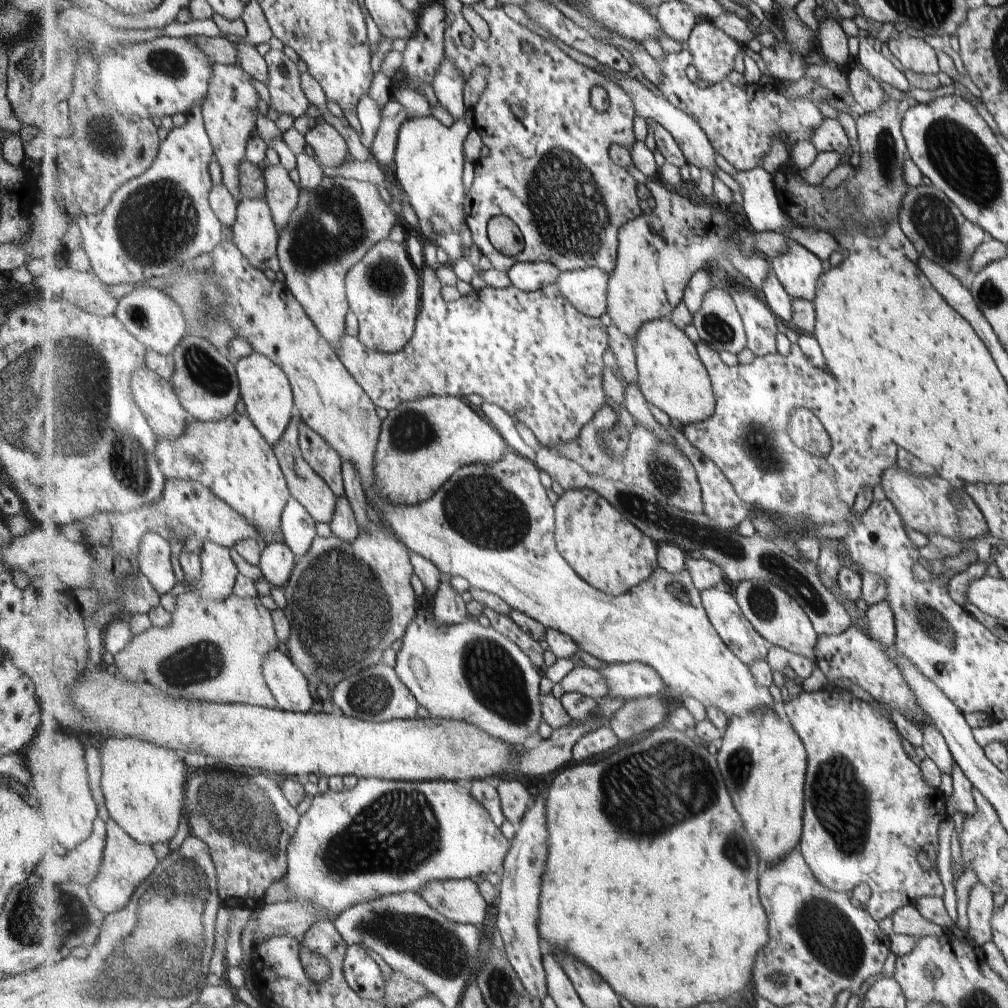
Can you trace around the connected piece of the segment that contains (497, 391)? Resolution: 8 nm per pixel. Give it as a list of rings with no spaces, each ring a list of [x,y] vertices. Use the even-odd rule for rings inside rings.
[[[424,266],[422,272],[422,300],[420,316],[416,320],[416,329],[410,342],[396,353],[383,353],[375,349],[368,349],[358,337],[351,336],[349,333],[342,336],[342,347],[336,350],[340,355],[343,364],[346,364],[347,370],[356,378],[358,383],[367,391],[367,394],[374,400],[376,406],[382,407],[387,411],[393,411],[400,403],[421,400],[430,396],[469,396],[473,392],[482,396],[484,402],[495,403],[504,408],[515,420],[525,424],[537,438],[542,446],[557,448],[559,443],[568,443],[581,436],[582,428],[597,414],[597,410],[605,404],[604,386],[602,383],[602,374],[606,367],[603,363],[605,350],[610,348],[610,336],[608,328],[601,322],[600,317],[590,317],[583,311],[580,311],[564,294],[558,284],[546,286],[544,289],[525,292],[515,285],[504,289],[495,287],[485,287],[484,289],[473,290],[468,296],[461,297],[457,302],[445,302],[442,297],[442,287],[434,276],[435,269]]]

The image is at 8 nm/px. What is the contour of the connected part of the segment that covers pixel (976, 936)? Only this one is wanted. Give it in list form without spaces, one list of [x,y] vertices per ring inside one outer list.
[[[977,882],[972,885],[968,892],[966,906],[967,936],[980,946],[992,940],[990,916],[993,911],[993,903],[991,897],[992,892]]]

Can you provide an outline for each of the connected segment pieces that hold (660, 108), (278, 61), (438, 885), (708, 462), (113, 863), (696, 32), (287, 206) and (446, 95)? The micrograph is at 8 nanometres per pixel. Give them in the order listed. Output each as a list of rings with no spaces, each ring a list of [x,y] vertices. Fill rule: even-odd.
[[[635,78],[621,80],[618,83],[623,86],[629,94],[632,94],[638,116],[652,118],[657,123],[662,124],[669,132],[673,133],[675,140],[677,140],[679,146],[683,149],[689,163],[694,164],[698,168],[707,168],[712,176],[715,176],[715,168],[717,168],[715,158],[717,158],[718,152],[715,150],[703,127],[695,118],[687,111],[677,108],[669,99],[665,100],[665,98],[653,94],[653,92],[645,88],[641,82],[637,82]]]
[[[269,49],[264,55],[270,69],[267,86],[271,95],[271,107],[279,112],[299,118],[307,112],[309,100],[301,88],[301,72],[283,50]]]
[[[476,880],[433,881],[419,892],[440,913],[458,923],[482,928],[489,903]]]
[[[646,399],[647,407],[654,420],[674,439],[679,450],[691,460],[691,464],[697,470],[700,483],[702,484],[703,500],[706,504],[703,514],[707,515],[711,520],[715,521],[725,529],[737,529],[737,526],[749,518],[751,508],[749,503],[739,496],[735,490],[734,484],[729,480],[729,477],[722,471],[720,466],[703,452],[699,450],[684,434],[683,430],[680,432],[674,428],[671,423],[671,417],[661,407],[656,407],[653,403],[649,403]]]
[[[112,818],[107,822],[107,842],[98,875],[88,884],[90,897],[106,914],[110,915],[130,903],[131,897],[140,884],[146,882],[158,867],[157,853],[152,844],[135,840],[122,826]]]
[[[699,19],[688,40],[688,48],[693,55],[693,66],[701,74],[699,82],[714,85],[729,76],[735,57],[744,51],[744,44],[729,38],[713,20]]]
[[[269,160],[263,168],[266,180],[265,198],[270,204],[280,234],[285,227],[288,227],[302,190],[297,188],[297,184],[289,176],[289,171],[279,162]]]
[[[442,60],[441,71],[434,80],[434,89],[440,103],[456,118],[463,120],[468,108],[464,101],[464,74],[452,60]]]

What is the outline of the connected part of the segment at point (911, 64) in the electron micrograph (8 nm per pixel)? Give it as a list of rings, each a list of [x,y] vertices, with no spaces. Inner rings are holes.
[[[893,32],[886,43],[901,69],[908,68],[915,74],[938,73],[937,51],[923,39]]]

